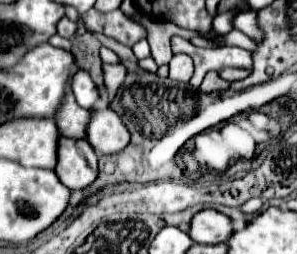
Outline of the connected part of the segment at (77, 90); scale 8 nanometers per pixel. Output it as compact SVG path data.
M79 69L79 71L73 75L73 79L71 79L71 91L73 91L77 103L79 103L81 107L85 107L85 109L91 109L91 107L95 105L95 101L99 99L99 93L97 93L95 83L91 81L89 73L83 71L83 69Z

